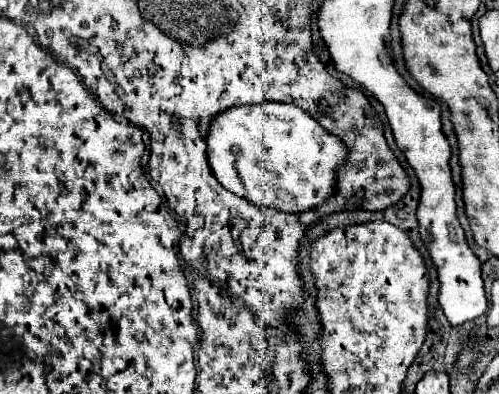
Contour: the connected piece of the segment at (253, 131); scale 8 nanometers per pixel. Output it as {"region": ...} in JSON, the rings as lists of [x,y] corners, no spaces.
{"region":[[[261,102],[253,106],[233,106],[217,114],[209,124],[207,160],[215,178],[237,196],[255,202],[257,206],[275,208],[281,212],[307,212],[325,202],[333,192],[333,168],[345,160],[347,152],[337,136],[329,136],[307,112],[293,104]]]}

